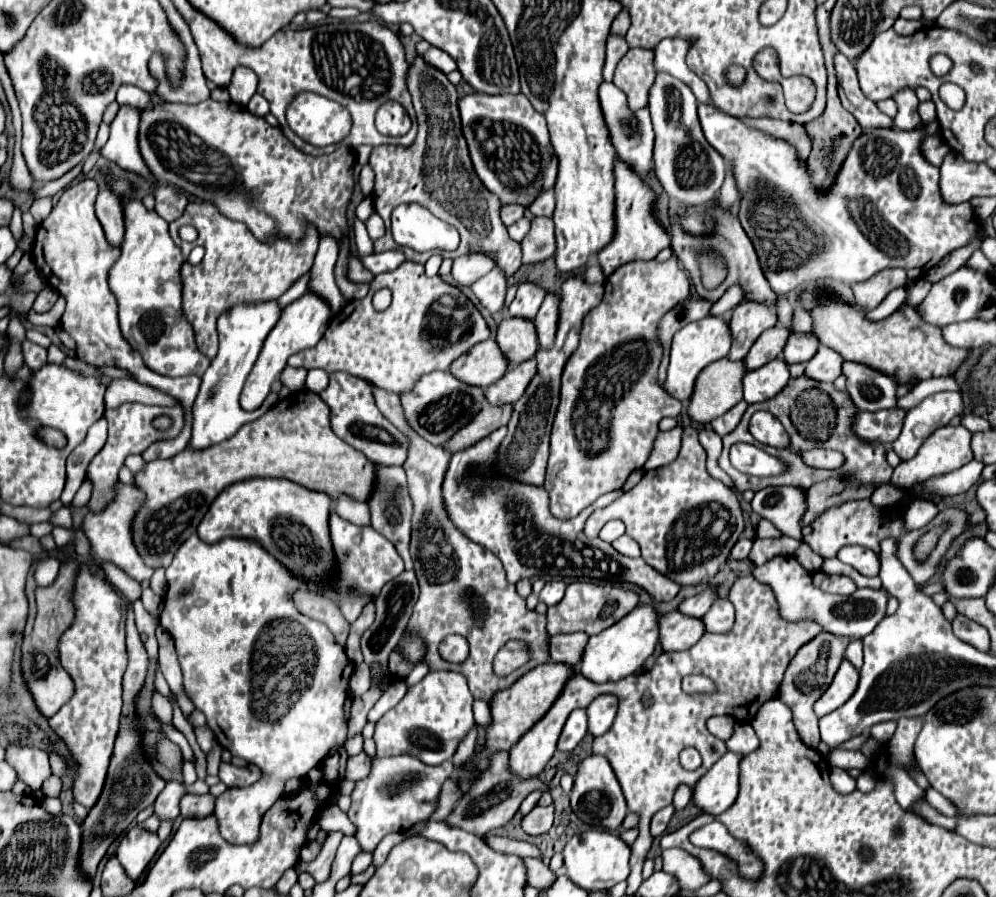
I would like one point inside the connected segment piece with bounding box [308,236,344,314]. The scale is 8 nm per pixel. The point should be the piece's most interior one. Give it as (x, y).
(322, 281)

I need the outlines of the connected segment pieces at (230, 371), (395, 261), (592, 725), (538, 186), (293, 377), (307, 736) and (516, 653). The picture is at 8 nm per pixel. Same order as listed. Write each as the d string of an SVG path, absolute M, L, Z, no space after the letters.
M270 300L270 302L258 302L258 304L234 304L234 308L226 310L218 318L220 350L214 356L210 368L202 376L200 392L198 392L198 398L192 408L192 414L194 414L192 440L190 440L192 448L204 450L208 446L214 446L214 444L230 438L232 434L236 434L236 430L242 424L252 422L258 416L264 415L278 401L278 394L270 392L263 404L254 412L244 412L238 404L238 396L246 382L246 376L254 366L266 336L278 322L280 312L282 312L282 308L280 308L278 300Z
M394 250L394 252L380 252L380 254L362 256L360 260L362 260L362 264L376 276L376 274L394 270L394 268L400 266L406 258L404 258L404 254L402 254L400 250Z
M602 694L598 696L590 706L588 706L588 734L592 736L602 736L610 730L614 724L614 716L618 710L618 698L612 694Z
M468 94L458 102L462 134L468 142L474 170L482 184L500 198L502 204L530 206L542 190L554 188L558 158L550 146L546 118L536 112L524 94Z
M286 366L280 378L282 378L284 386L288 386L292 392L298 392L298 390L302 390L302 386L304 386L306 372L308 372L306 368L292 368L292 366Z
M196 534L190 536L176 552L172 564L166 568L166 582L168 582L168 596L166 596L164 612L160 616L160 624L170 632L172 640L176 644L178 660L180 660L182 674L184 674L184 688L186 688L188 696L192 698L196 708L206 714L208 726L214 730L218 744L222 748L226 748L232 756L244 758L244 760L260 766L264 772L264 778L260 782L248 786L248 788L230 788L228 792L224 792L222 796L216 798L218 830L220 830L222 838L226 838L226 842L230 842L230 844L252 844L258 840L262 814L266 814L266 810L270 810L270 806L280 798L284 782L292 776L306 776L314 766L320 764L320 760L328 754L328 750L332 746L342 744L346 740L348 730L346 730L346 724L342 718L342 706L348 696L348 680L354 672L354 666L350 664L350 660L346 658L344 650L338 646L338 642L334 640L334 634L328 630L326 624L306 618L304 614L300 614L294 608L292 594L302 586L302 582L298 582L298 578L294 578L294 574L290 574L290 570L286 570L274 556L268 554L268 550L262 544L258 544L252 538L250 540L248 538L224 538L216 544L206 544Z
M508 642L498 654L496 654L496 660L494 660L494 670L498 676L506 676L510 674L512 670L516 670L518 666L522 666L526 662L528 654L526 654L526 648L522 642Z

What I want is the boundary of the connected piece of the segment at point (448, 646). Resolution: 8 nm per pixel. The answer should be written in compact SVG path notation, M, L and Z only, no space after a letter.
M448 636L440 646L440 654L452 662L462 662L468 656L468 644L462 636Z

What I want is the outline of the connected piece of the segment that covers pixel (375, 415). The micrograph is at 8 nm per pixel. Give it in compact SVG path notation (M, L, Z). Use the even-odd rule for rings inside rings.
M344 372L330 374L330 384L326 390L320 392L320 396L330 406L330 426L338 438L342 438L346 444L366 454L366 458L370 458L376 464L382 466L404 464L410 440L406 438L406 434L402 434L402 430L390 424L390 420L386 420L382 412L376 408L372 388L368 386L366 380Z

